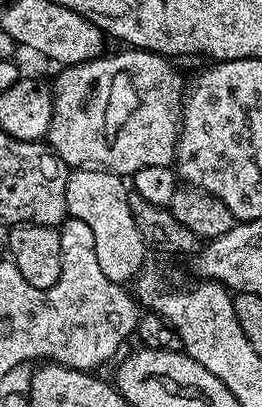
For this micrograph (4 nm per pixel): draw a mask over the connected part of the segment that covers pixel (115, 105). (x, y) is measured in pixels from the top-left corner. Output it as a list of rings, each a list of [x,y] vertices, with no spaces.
[[[132,47],[122,50],[110,57],[102,55],[80,65],[62,68],[57,82],[52,82],[53,110],[47,144],[70,167],[92,167],[118,175],[131,175],[139,171],[139,167],[174,164],[183,116],[181,73],[173,66],[176,64],[162,54]]]

